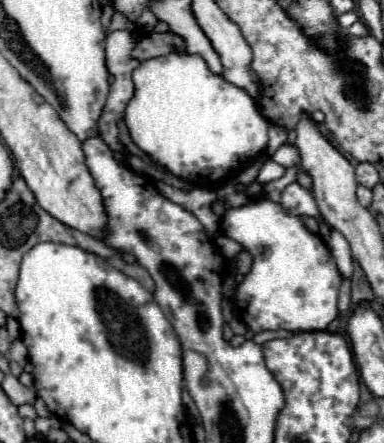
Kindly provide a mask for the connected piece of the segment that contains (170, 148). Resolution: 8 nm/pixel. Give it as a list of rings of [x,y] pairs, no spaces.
[[[169,53],[147,59],[133,71],[133,83],[135,95],[125,109],[125,125],[133,143],[141,151],[147,151],[147,155],[159,165],[189,183],[209,187],[209,181],[221,181],[225,175],[229,179],[233,177],[231,173],[239,171],[243,163],[247,163],[247,159],[253,159],[267,147],[269,123],[263,119],[263,115],[259,115],[255,101],[243,89],[227,83],[223,77],[211,75],[199,55]]]

